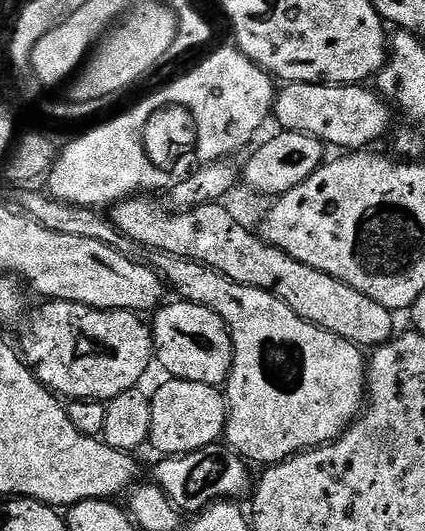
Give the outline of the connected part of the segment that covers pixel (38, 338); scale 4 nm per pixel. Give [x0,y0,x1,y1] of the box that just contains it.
[22,299,153,401]

